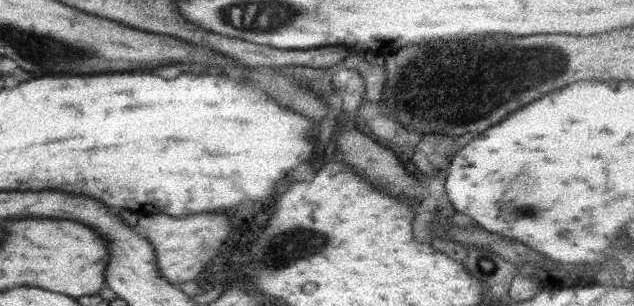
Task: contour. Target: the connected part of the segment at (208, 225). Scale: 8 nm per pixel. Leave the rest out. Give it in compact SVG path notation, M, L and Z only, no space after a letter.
M165 214L142 215L136 225L145 230L146 239L154 248L157 272L174 285L193 280L205 266L209 266L219 256L225 238L231 234L231 222L225 216L215 214L195 214L187 220L177 220Z

